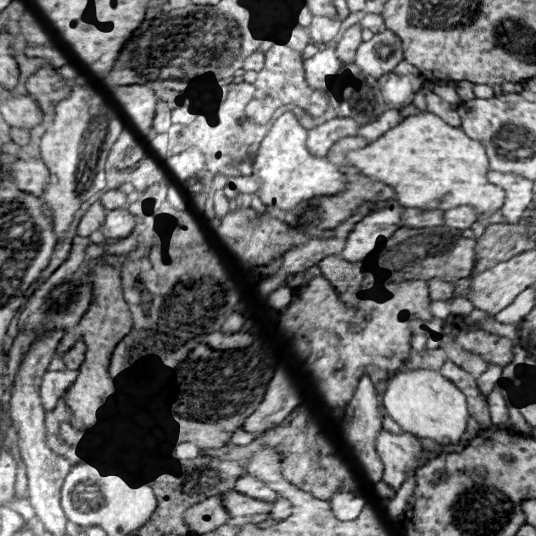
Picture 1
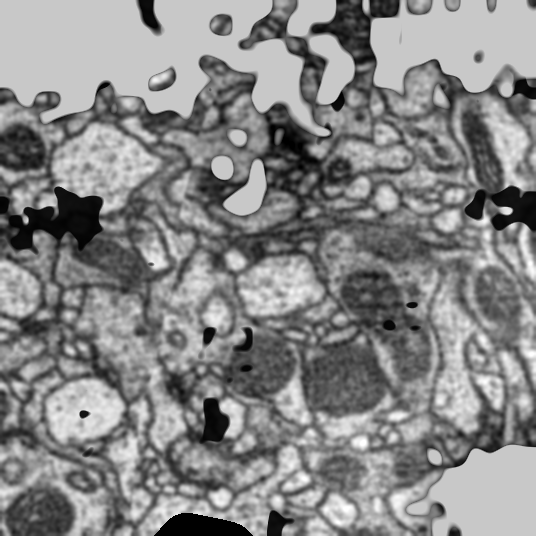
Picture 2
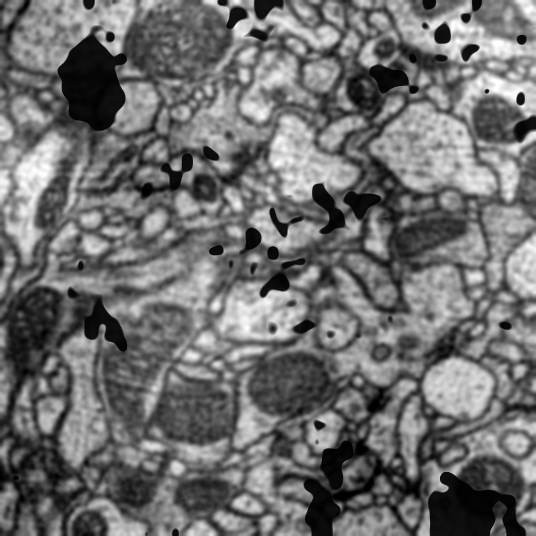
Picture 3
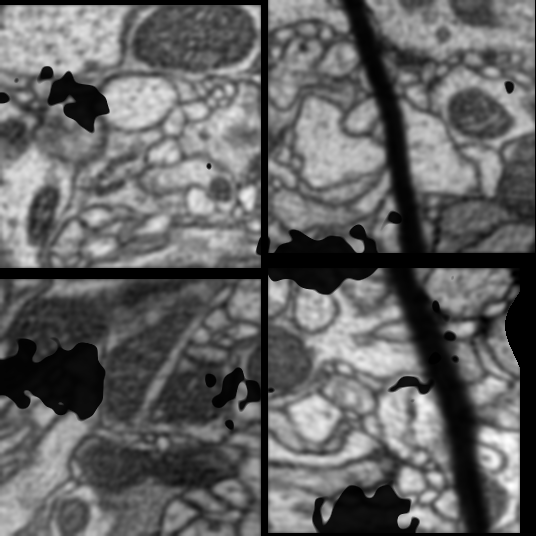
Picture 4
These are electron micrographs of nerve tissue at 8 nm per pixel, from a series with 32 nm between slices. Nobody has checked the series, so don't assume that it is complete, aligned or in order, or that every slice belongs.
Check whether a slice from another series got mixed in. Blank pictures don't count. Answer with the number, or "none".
none

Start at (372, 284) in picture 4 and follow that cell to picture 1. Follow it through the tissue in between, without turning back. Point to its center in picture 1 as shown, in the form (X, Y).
(347, 275)

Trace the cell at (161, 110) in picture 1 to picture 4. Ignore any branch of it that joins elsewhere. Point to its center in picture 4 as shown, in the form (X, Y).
(175, 121)

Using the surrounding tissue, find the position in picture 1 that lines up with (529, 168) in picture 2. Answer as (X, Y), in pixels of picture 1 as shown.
(44, 182)

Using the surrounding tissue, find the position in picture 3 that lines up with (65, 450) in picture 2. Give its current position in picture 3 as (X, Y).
(470, 424)

